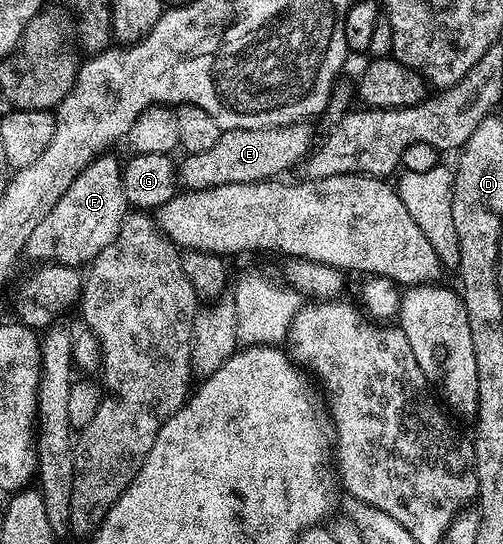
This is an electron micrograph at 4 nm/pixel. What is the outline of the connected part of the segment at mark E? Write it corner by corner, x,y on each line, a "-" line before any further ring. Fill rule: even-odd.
295,123
292,126
277,126
267,130
224,130
216,145
208,152
186,154
177,167
181,185
189,190
220,188
220,184
241,182
264,182
277,179
285,170
290,170
302,156
311,153
310,141
314,130
309,123

